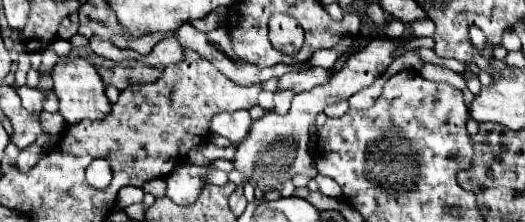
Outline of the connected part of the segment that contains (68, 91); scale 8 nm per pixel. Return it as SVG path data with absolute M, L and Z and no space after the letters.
M66 57L64 61L52 67L50 75L54 81L54 93L60 101L60 113L66 119L66 123L72 125L82 119L94 121L94 119L102 119L108 113L110 101L104 95L104 83L86 57Z

